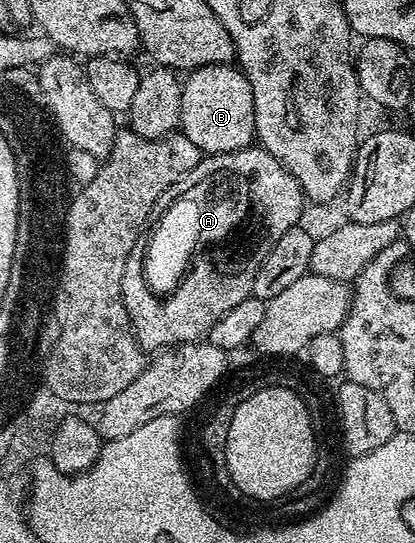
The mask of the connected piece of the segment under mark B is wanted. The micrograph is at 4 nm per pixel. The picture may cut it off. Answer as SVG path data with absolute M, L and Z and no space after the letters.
M232 63L200 66L191 70L182 81L180 129L184 137L190 139L190 143L194 143L194 147L198 147L204 155L249 148L257 140L254 123L254 91L250 91L250 83L242 70Z

